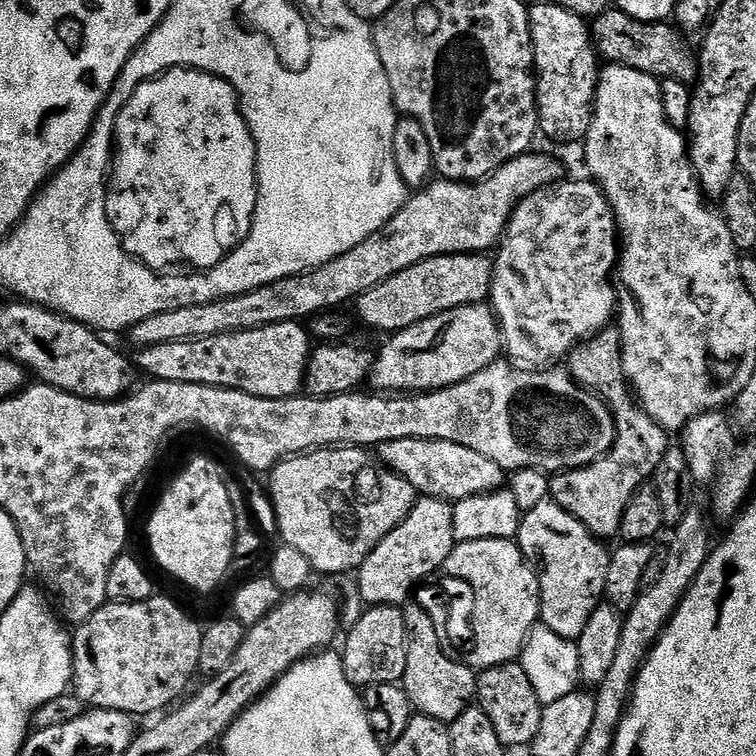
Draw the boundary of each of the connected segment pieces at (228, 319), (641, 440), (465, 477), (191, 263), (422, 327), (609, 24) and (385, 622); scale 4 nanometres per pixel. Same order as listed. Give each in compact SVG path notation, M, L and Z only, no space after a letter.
M529 150L506 162L484 180L461 182L433 179L427 186L409 195L398 214L394 214L394 218L390 218L382 230L370 234L366 242L358 242L354 250L346 250L346 254L311 268L309 272L270 282L270 286L262 286L246 294L206 302L202 306L182 306L182 310L150 314L150 318L142 318L142 322L130 329L133 349L162 346L162 342L182 342L241 332L247 328L261 328L291 320L304 322L339 309L336 307L347 300L348 303L355 301L366 290L378 286L378 282L386 282L386 278L431 256L453 256L456 252L487 253L499 245L505 235L508 219L521 200L561 179L559 162L552 156L543 156L536 151Z
M609 326L597 336L576 345L566 357L566 368L580 387L598 396L612 412L616 438L612 448L584 468L555 473L548 482L548 496L562 510L582 522L582 526L597 538L615 537L622 526L626 502L655 473L660 459L670 447L669 433L658 426L636 403L624 377L620 361L620 333Z
M398 438L379 445L378 460L383 467L389 468L394 474L410 482L410 486L414 486L414 490L420 496L433 496L449 502L470 498L474 494L494 492L497 488L505 487L506 484L506 473L498 466L498 462L490 462L490 458L485 458L483 454L477 454L475 450L469 450L466 446L458 446L458 442Z
M172 72L172 74L168 74L168 76L164 76L164 78L160 78L160 76L142 76L142 80L134 86L136 88L136 92L132 92L134 94L134 98L130 100L130 102L122 102L122 104L126 104L116 116L114 116L114 120L112 120L112 126L110 126L110 138L106 140L106 148L104 148L104 170L102 170L102 206L104 206L104 210L106 210L106 214L108 214L108 218L114 222L114 226L122 232L122 244L124 244L124 258L128 260L128 262L132 262L134 266L138 266L138 268L142 268L142 270L146 270L152 278L156 278L156 280L194 280L194 278L208 278L212 272L216 272L222 264L226 264L232 256L236 256L240 250L242 250L242 246L244 246L244 242L246 242L246 236L248 236L248 228L250 228L250 210L252 210L252 200L254 200L254 174L256 174L256 170L254 170L254 156L252 156L252 142L250 142L250 138L248 138L248 134L246 134L246 130L244 130L244 126L242 126L242 122L240 122L240 118L238 118L238 114L236 114L236 110L234 110L234 100L232 100L232 96L234 96L234 90L230 90L228 86L230 86L230 78L224 74L224 78L222 78L222 82L218 82L218 80L210 80L210 78L204 78L204 76L196 76L196 74L186 74L186 72Z
M467 304L424 319L393 333L375 355L369 387L382 394L415 394L456 385L499 359L503 351L499 325L489 305Z
M613 6L591 21L590 31L592 43L601 61L630 66L630 70L650 74L659 81L677 80L692 86L698 79L697 53L688 49L684 41L687 39L671 23L642 22L638 18L630 18L630 14Z
M377 604L364 610L358 622L347 629L348 637L342 647L346 678L357 689L372 684L400 684L406 670L406 622L403 607Z

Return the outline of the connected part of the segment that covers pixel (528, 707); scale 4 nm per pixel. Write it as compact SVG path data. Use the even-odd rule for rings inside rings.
M513 662L483 669L476 681L475 699L505 749L520 748L523 744L524 747L531 745L542 720L543 707L538 694L534 694L534 686L530 686L530 678L526 678L526 670L520 663Z

